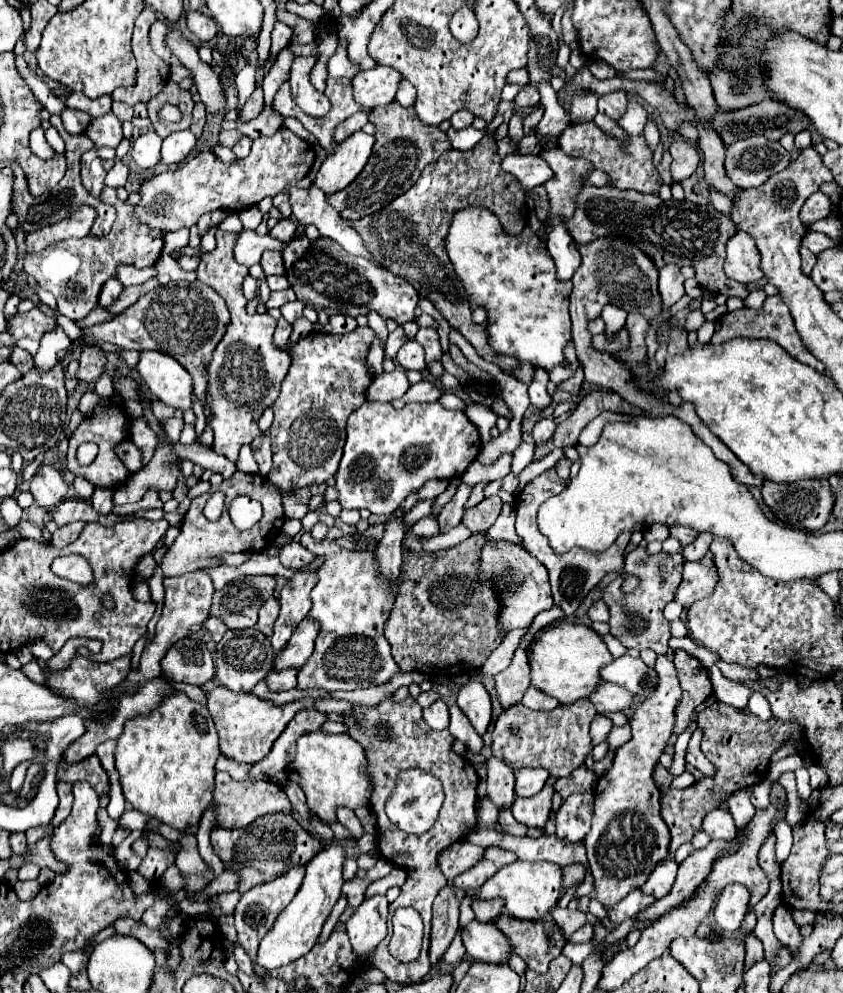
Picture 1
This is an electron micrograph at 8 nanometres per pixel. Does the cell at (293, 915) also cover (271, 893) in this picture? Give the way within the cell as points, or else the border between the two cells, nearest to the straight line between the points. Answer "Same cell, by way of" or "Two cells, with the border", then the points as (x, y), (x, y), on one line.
Two cells, with the border (267, 973), (256, 962), (261, 939), (269, 933), (270, 928), (274, 927), (278, 916), (293, 901), (298, 888), (302, 885), (306, 866)

